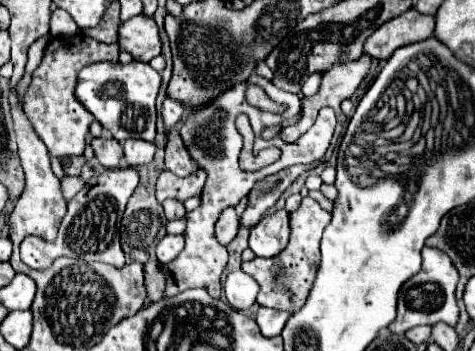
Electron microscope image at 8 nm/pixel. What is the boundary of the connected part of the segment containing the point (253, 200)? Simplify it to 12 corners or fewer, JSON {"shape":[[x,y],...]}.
{"shape":[[291,166],[253,186],[241,226],[255,226],[291,186],[313,166]]}

